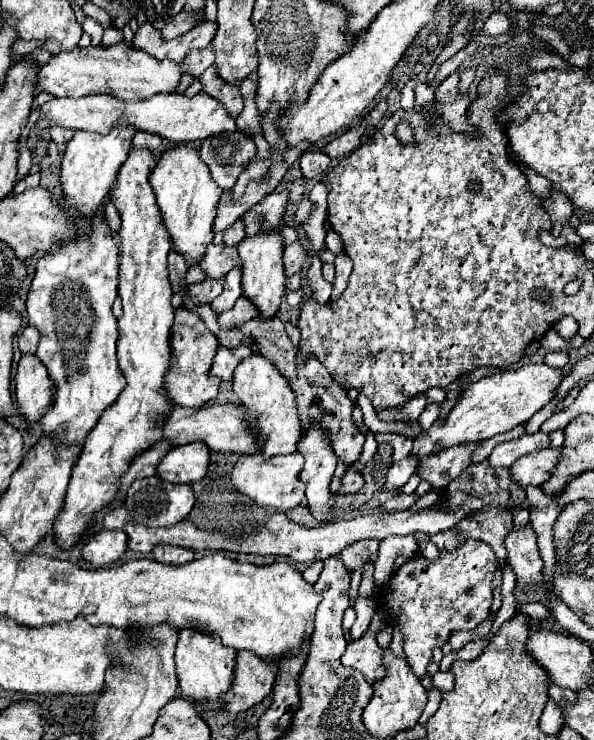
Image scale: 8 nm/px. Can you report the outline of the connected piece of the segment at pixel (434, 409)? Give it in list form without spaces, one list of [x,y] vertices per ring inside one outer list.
[[[432,403],[426,406],[425,410],[418,418],[422,429],[427,430],[438,418],[443,403]]]

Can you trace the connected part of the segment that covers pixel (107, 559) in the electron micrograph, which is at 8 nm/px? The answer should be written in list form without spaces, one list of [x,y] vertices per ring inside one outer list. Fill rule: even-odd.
[[[102,530],[88,540],[82,550],[82,556],[92,566],[108,566],[122,558],[128,548],[128,536],[122,530]]]

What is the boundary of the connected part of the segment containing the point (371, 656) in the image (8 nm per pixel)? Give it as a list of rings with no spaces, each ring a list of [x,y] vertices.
[[[378,608],[372,616],[372,622],[370,622],[366,634],[354,642],[348,642],[346,652],[340,658],[340,662],[344,666],[350,666],[350,668],[362,672],[368,682],[374,682],[374,680],[382,678],[382,674],[386,674],[384,664],[382,664],[382,648],[376,642],[376,634],[384,626],[386,626],[386,618],[384,618],[382,610]]]

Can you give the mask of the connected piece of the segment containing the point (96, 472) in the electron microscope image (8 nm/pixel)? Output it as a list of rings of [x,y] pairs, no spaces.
[[[132,148],[108,194],[122,216],[118,294],[124,314],[118,320],[118,366],[128,384],[114,406],[104,410],[98,424],[86,436],[84,448],[72,468],[64,506],[54,520],[54,546],[60,550],[70,550],[88,530],[94,516],[114,502],[120,490],[120,478],[136,456],[162,440],[164,422],[172,410],[172,400],[164,386],[172,358],[170,326],[174,322],[174,308],[170,304],[172,288],[168,280],[168,252],[172,240],[170,234],[166,234],[160,208],[156,206],[156,194],[148,182],[148,170],[154,168],[154,162],[156,158],[150,150]]]

